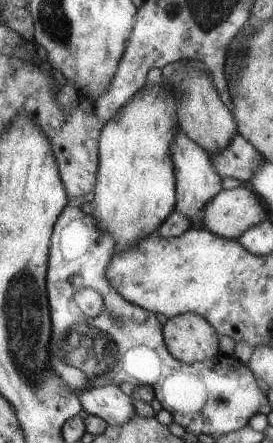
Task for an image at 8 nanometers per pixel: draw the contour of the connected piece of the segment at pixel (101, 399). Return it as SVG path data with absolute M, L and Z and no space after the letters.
M91 381L90 386L76 395L89 415L100 417L109 426L124 425L137 414L132 397L114 384L100 386Z

